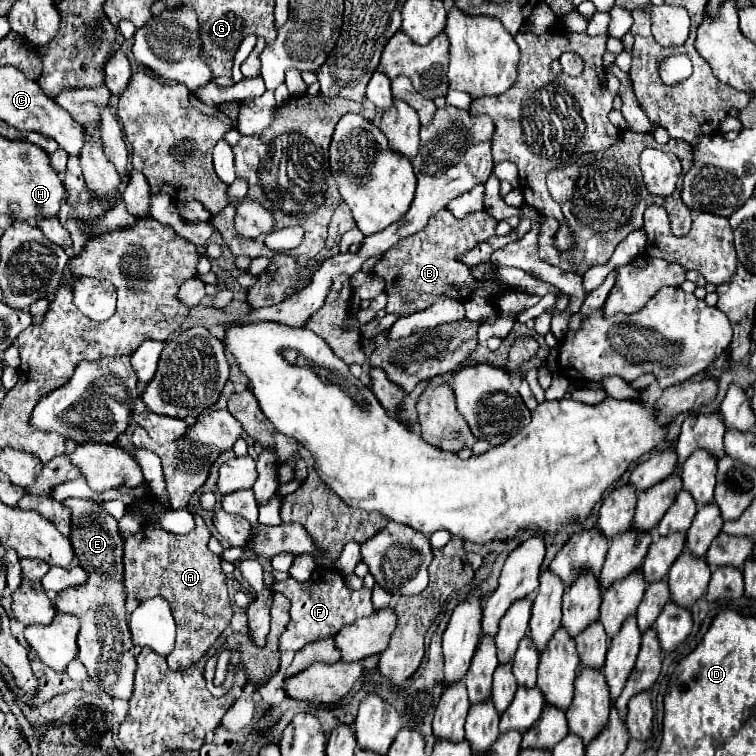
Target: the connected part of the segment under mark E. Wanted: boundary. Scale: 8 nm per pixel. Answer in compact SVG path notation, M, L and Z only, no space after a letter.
M68 498L64 500L64 504L72 508L74 516L70 540L74 544L80 566L84 566L90 572L90 578L82 586L74 586L60 592L56 608L58 612L68 612L78 616L82 626L92 626L92 628L80 628L78 632L78 660L86 666L90 678L110 696L130 700L134 692L136 658L134 658L134 644L130 642L128 634L126 608L124 608L126 604L126 592L122 584L124 544L122 538L118 536L118 520L108 516L90 500Z

